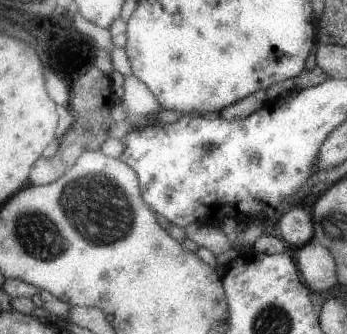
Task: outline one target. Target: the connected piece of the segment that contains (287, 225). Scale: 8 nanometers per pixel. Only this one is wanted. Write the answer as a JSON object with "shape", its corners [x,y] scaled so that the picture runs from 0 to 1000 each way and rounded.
{"shape":[[[865,611],[839,617],[810,644],[798,659],[798,683],[821,740],[862,743],[902,719],[896,650]]]}

